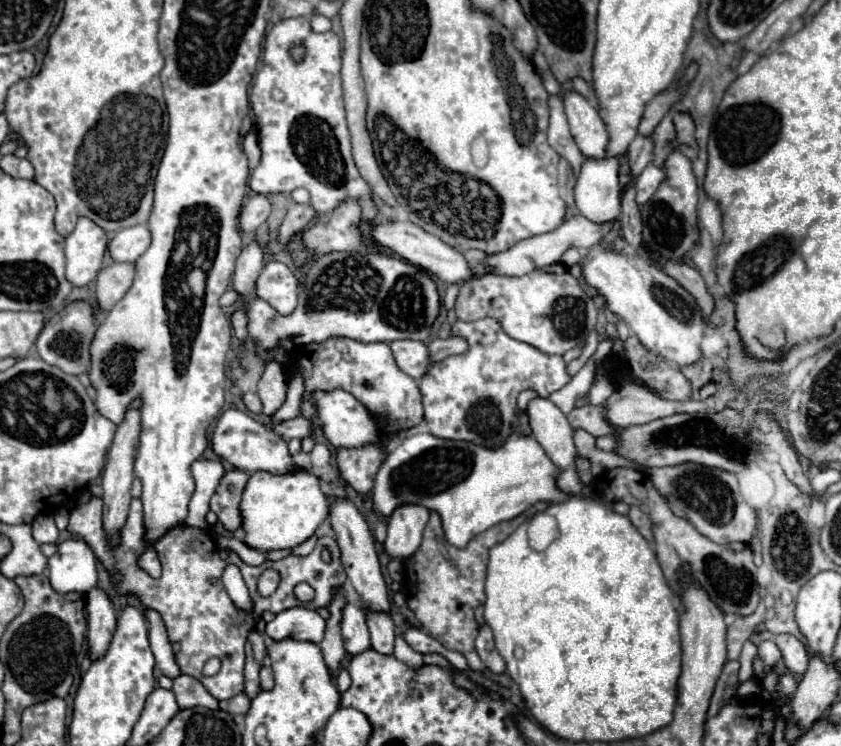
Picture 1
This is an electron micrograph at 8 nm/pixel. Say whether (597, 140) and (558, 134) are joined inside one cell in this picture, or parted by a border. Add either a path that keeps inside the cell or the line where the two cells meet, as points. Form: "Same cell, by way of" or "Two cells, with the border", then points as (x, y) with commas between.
Two cells, with the border (561, 94), (564, 111), (569, 123), (571, 134), (573, 135), (575, 144), (577, 144), (578, 149), (583, 153), (583, 156), (586, 157)

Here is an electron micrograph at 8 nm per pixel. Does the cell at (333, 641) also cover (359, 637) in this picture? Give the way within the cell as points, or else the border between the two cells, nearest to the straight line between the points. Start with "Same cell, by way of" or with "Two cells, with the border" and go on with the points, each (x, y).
Two cells, with the border (348, 601), (345, 604), (345, 607), (343, 608), (341, 620), (342, 635), (345, 643), (345, 650), (348, 652), (348, 656)

